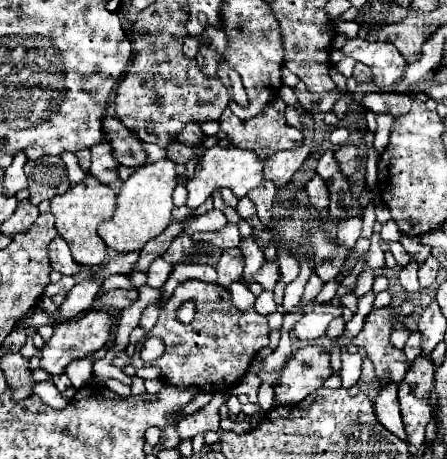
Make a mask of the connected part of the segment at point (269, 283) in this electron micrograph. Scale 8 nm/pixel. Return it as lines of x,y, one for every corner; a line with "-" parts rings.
264,262
264,266
262,266
262,268
258,270
258,274
254,276
254,282
260,282
264,290
274,290
278,278
280,278
278,264
276,264
276,262

